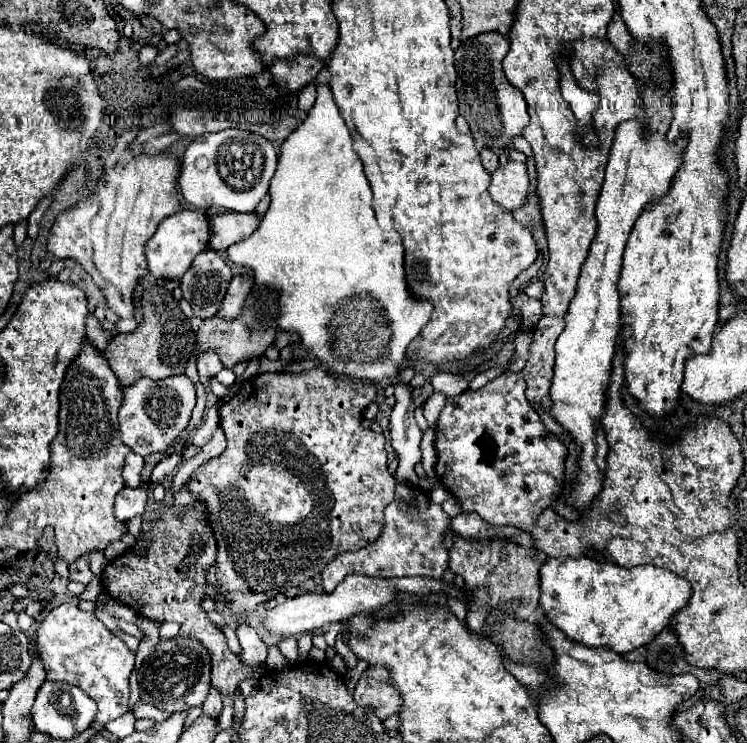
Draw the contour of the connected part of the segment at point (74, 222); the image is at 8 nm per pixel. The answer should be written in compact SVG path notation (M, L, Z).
M131 126L123 130L111 152L107 154L103 162L103 172L97 184L89 190L89 196L81 198L73 208L61 212L49 234L47 242L47 252L55 260L75 260L77 264L83 266L83 270L95 280L95 284L101 288L105 294L107 306L119 316L119 318L131 318L135 312L133 306L133 290L139 284L139 280L149 272L147 268L147 258L145 258L145 244L147 240L155 234L157 226L161 220L167 216L181 212L183 206L177 196L177 176L179 176L179 158L171 152L161 152L161 154L135 154L131 150L131 142L139 134L139 126Z

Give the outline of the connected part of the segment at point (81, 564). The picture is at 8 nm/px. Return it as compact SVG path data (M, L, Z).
M87 556L75 560L73 564L69 564L69 578L75 582L83 582L87 585L93 580L93 574L89 574L89 566L87 566Z

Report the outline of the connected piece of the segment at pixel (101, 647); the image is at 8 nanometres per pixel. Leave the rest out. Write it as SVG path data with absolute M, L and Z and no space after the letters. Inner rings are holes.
M75 604L53 608L35 630L35 652L43 662L47 680L75 684L97 702L95 722L107 724L129 710L129 674L135 652L115 638L95 614L83 612Z

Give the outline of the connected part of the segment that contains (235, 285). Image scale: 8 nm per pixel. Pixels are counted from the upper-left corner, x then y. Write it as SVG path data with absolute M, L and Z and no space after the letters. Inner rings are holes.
M247 274L245 276L233 276L233 280L229 284L229 290L225 294L225 300L221 304L221 310L219 310L219 314L225 320L233 320L233 318L239 316L241 306L245 302L251 286L253 286L253 278L251 276L247 276Z

